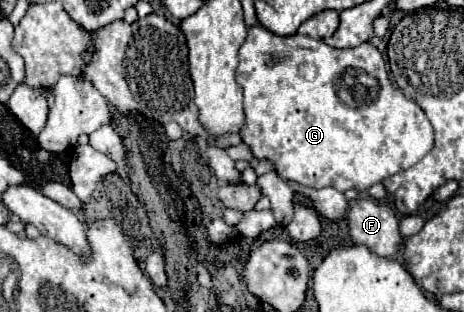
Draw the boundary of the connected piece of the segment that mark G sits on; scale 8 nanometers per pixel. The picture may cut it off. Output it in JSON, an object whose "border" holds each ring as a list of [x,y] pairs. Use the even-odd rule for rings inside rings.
{"border":[[[255,24],[249,28],[247,40],[239,50],[239,76],[237,76],[237,84],[243,88],[245,94],[245,126],[239,130],[241,140],[251,148],[253,156],[259,160],[271,160],[275,164],[275,172],[281,180],[295,182],[299,186],[305,188],[325,188],[331,186],[339,192],[345,192],[349,188],[355,188],[357,192],[365,192],[369,190],[373,184],[383,182],[387,176],[393,176],[401,170],[411,168],[413,164],[417,164],[427,152],[429,148],[433,148],[433,128],[429,118],[425,116],[425,112],[409,98],[405,98],[401,94],[399,88],[395,88],[387,76],[385,70],[385,62],[381,52],[371,46],[369,42],[359,44],[357,48],[347,48],[347,50],[339,50],[333,46],[327,46],[323,40],[313,40],[309,36],[301,36],[301,34],[291,34],[291,36],[277,36],[273,32],[269,32],[267,28],[263,28],[261,24]]]}

